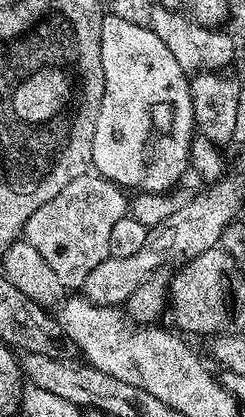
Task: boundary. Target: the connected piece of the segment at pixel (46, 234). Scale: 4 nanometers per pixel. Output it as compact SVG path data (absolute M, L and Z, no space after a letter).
M99 174L79 176L30 215L23 240L41 252L66 289L81 288L90 271L111 256L114 224L129 212L126 197L119 185Z

